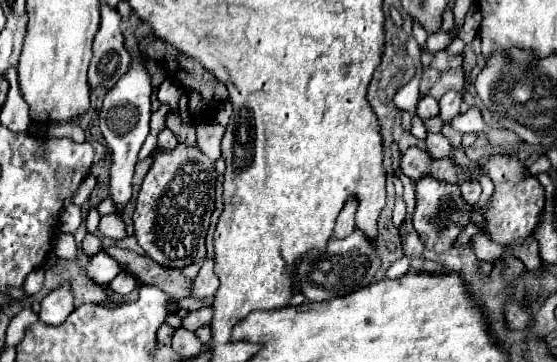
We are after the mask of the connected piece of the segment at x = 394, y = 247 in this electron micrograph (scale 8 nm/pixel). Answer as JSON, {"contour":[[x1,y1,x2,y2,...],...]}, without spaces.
{"contour":[[393,170,387,172,387,204,381,212,381,218,379,218,379,236,375,238,375,244,377,244,377,254,381,256,381,268,377,272,377,280,385,278,385,270,403,256,403,246,401,242,397,240,399,234,397,234,397,228,395,224,391,222,391,210,393,210,393,198,395,198,395,190,393,190]]}

